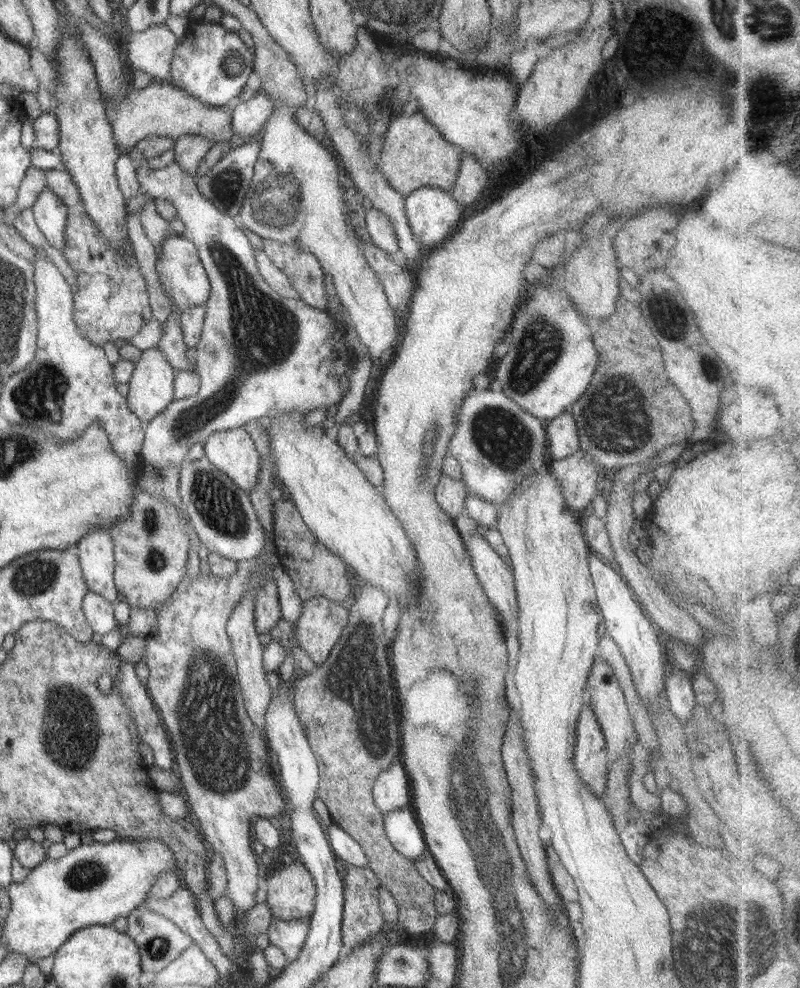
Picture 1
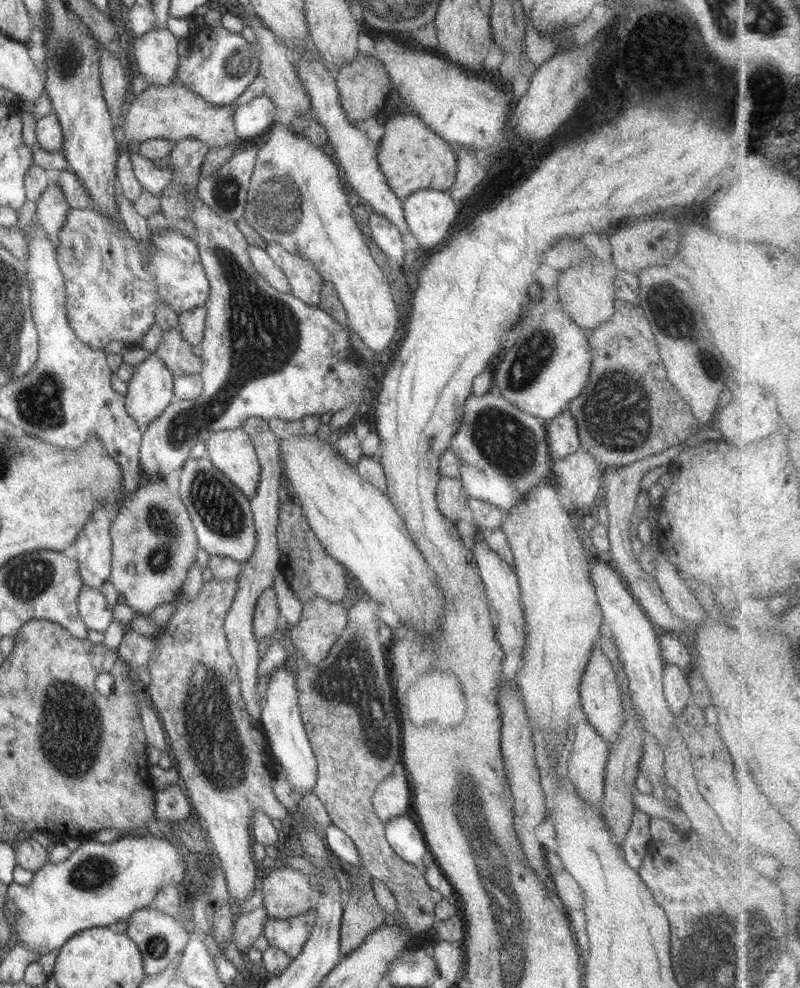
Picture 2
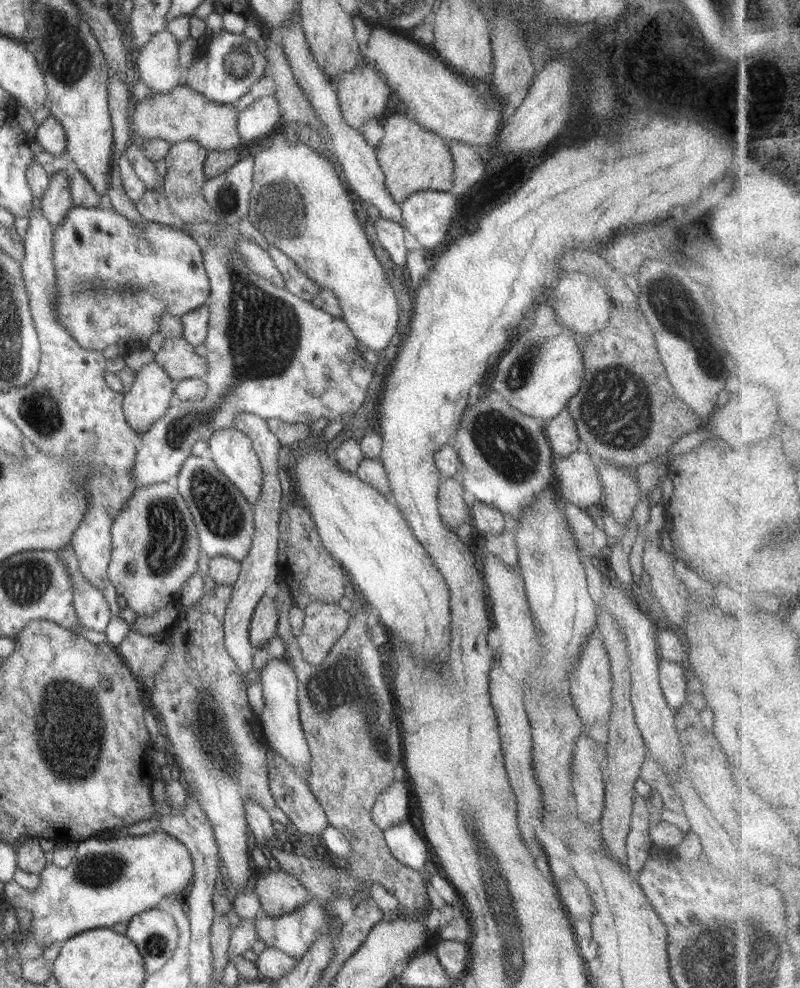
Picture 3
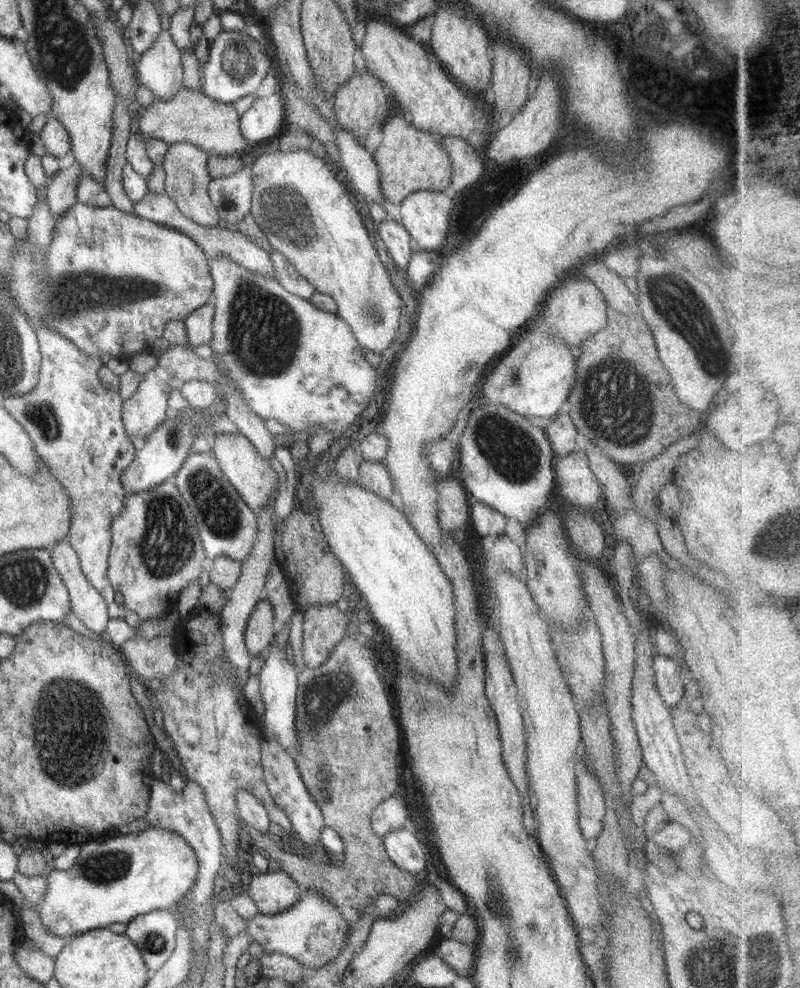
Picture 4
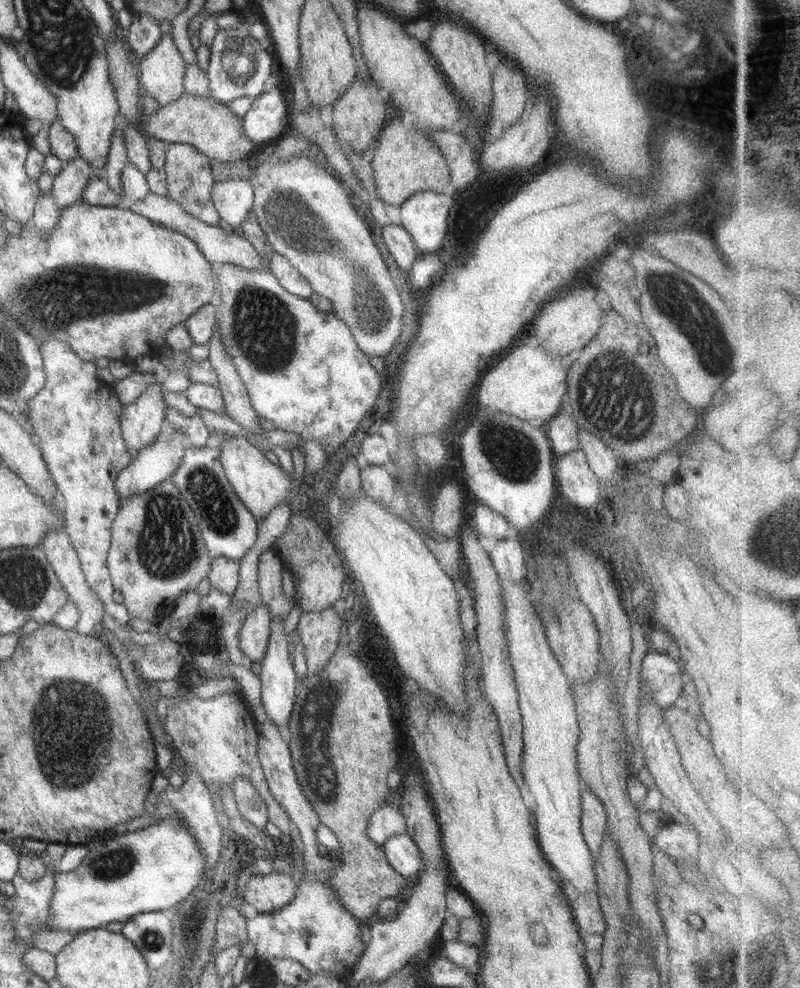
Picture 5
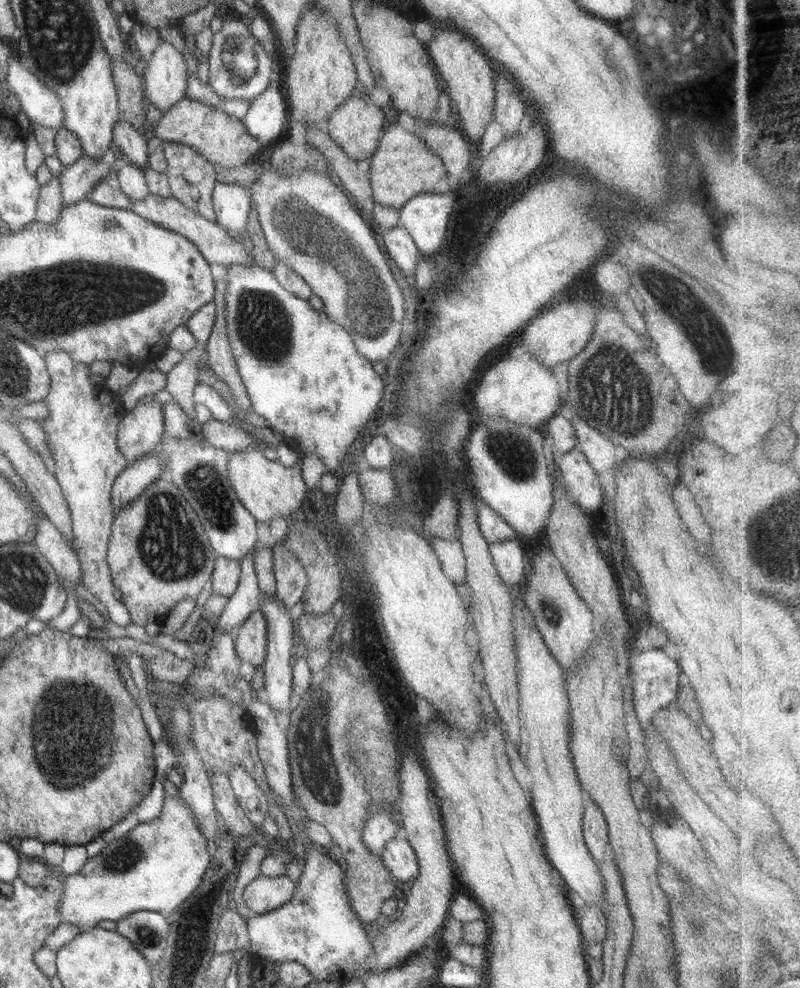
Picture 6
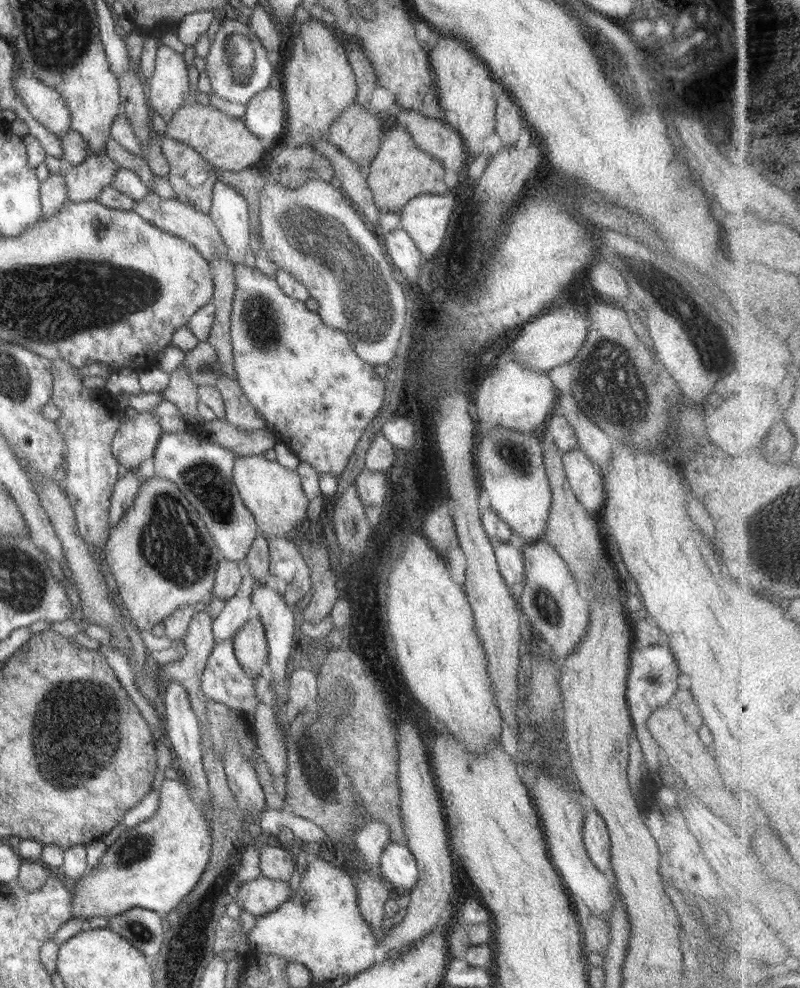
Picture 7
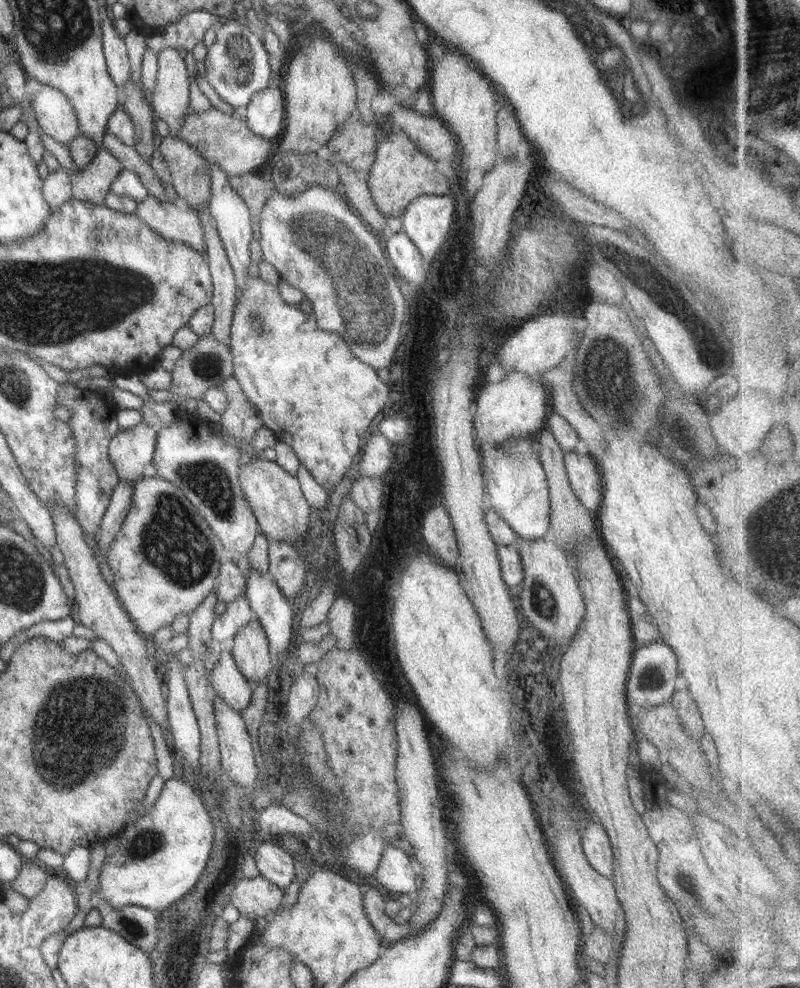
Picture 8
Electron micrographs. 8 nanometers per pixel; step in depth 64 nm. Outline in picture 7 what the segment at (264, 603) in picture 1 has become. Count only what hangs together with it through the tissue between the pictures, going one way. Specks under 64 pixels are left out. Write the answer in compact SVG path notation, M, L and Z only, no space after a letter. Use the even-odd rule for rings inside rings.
M252 617L233 636L233 649L242 668L249 668L258 677L268 667L268 644L262 621Z

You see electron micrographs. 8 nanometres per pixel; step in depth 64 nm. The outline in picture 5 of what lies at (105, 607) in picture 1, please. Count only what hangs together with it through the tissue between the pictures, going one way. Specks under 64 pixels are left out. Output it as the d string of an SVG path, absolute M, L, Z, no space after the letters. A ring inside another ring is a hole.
M64 529L50 530L50 532L42 538L40 548L46 553L46 559L49 560L49 564L57 575L58 581L60 581L60 584L62 584L66 592L68 592L69 601L74 602L74 606L78 608L80 616L75 630L83 635L98 634L101 628L100 622L103 621L102 616L104 616L105 612L104 603L100 602L96 593L90 590L90 585L86 583L80 559L70 542L67 532Z

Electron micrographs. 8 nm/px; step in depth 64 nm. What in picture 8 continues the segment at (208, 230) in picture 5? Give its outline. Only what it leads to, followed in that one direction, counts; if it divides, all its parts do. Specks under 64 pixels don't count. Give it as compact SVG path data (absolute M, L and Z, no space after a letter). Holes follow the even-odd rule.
M148 196L139 203L137 215L165 240L178 240L205 255L206 231L196 209L179 201L162 203L160 199Z

